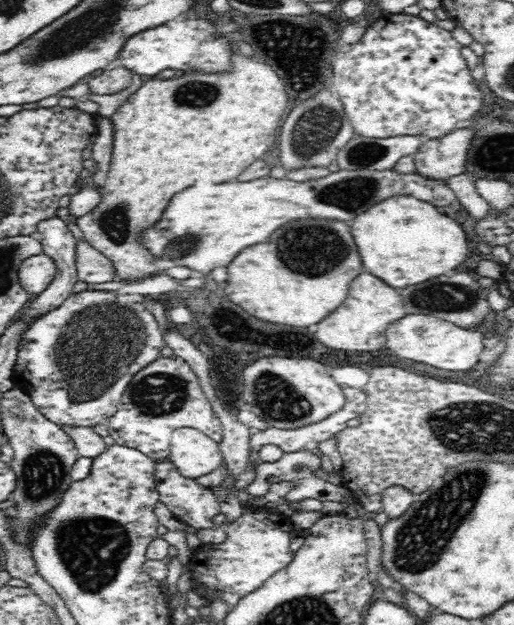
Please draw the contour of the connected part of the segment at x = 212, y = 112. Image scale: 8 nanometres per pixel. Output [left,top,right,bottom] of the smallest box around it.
[75,48,287,280]

